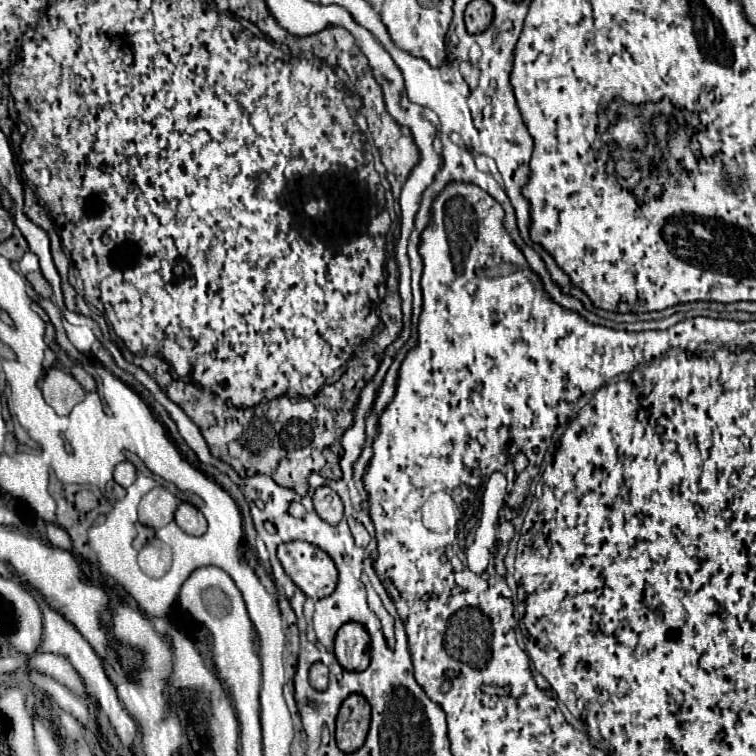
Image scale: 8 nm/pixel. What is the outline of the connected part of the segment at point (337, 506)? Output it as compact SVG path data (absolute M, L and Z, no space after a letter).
M321 486L315 490L313 506L317 514L329 524L339 524L339 520L343 518L343 502L337 496L337 492L331 490L329 486Z

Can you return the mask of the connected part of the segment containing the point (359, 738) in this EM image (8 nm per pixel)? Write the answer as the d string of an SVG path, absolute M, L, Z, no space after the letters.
M351 694L337 716L337 746L341 752L355 752L363 746L371 722L371 708L361 694Z

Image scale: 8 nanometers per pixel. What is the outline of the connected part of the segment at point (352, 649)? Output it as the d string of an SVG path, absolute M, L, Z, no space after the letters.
M343 624L335 638L335 656L349 672L361 672L369 666L369 634L361 624Z

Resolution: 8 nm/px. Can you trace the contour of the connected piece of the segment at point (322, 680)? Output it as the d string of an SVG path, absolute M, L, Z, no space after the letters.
M315 662L311 666L311 670L309 670L309 682L311 682L311 686L315 690L325 690L327 688L327 674L329 674L327 666L323 662Z

